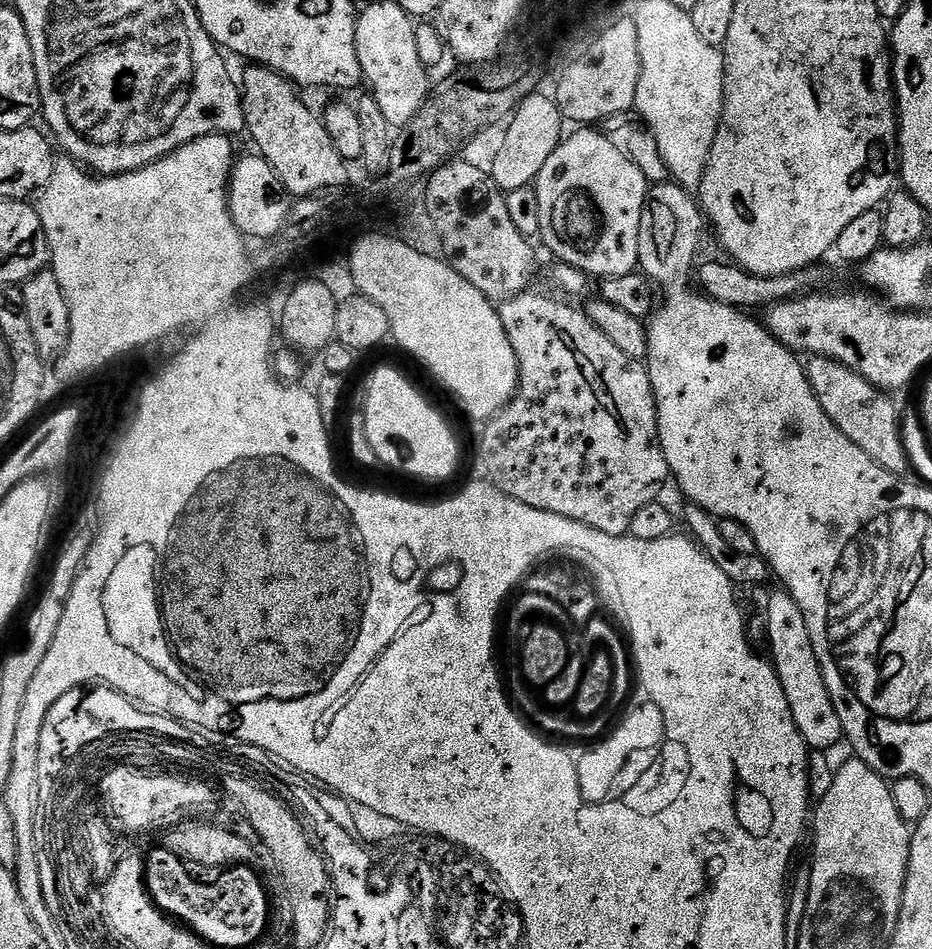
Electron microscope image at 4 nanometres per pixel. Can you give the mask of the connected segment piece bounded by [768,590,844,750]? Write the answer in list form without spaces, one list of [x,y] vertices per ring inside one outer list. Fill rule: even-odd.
[[[787,590],[779,591],[768,600],[768,644],[772,647],[770,663],[782,682],[782,690],[786,690],[786,702],[790,702],[790,714],[794,714],[798,734],[802,734],[809,749],[832,748],[844,740],[838,710],[834,710],[834,702],[826,690],[818,654],[814,650],[814,642],[810,642],[806,618],[792,595]]]

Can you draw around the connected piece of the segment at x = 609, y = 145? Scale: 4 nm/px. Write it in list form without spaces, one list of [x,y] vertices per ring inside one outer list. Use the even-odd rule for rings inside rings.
[[[584,126],[572,137],[561,139],[560,144],[554,150],[554,154],[550,154],[550,158],[546,158],[546,166],[542,166],[542,170],[536,175],[534,187],[538,194],[538,203],[542,209],[542,226],[540,227],[540,236],[544,244],[550,251],[556,255],[557,261],[574,266],[578,270],[588,273],[592,278],[603,278],[606,276],[625,276],[631,272],[637,271],[640,267],[640,255],[638,254],[638,246],[640,245],[640,227],[642,226],[642,214],[644,213],[644,205],[648,203],[648,189],[650,187],[648,179],[642,174],[642,170],[638,170],[638,166],[634,166],[634,162],[630,162],[630,158],[622,150],[618,150],[618,146],[614,146],[614,142],[610,142],[603,131],[593,130],[591,127]]]

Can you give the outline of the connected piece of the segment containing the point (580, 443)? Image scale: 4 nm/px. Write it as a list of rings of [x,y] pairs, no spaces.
[[[529,290],[518,294],[514,298],[503,301],[498,311],[502,318],[502,326],[510,338],[510,344],[514,346],[518,366],[520,367],[520,387],[516,390],[516,397],[507,404],[499,414],[483,425],[484,441],[480,448],[484,451],[484,464],[488,467],[487,479],[502,494],[522,502],[526,506],[534,506],[534,510],[546,510],[546,514],[562,514],[562,518],[570,518],[574,522],[582,522],[594,530],[602,530],[602,534],[614,534],[622,536],[630,533],[630,524],[634,522],[634,516],[642,506],[650,506],[661,499],[660,491],[664,483],[669,483],[670,473],[668,463],[664,457],[664,451],[660,445],[658,432],[658,410],[656,409],[656,395],[654,386],[650,382],[650,374],[647,367],[641,361],[634,358],[626,358],[598,326],[589,318],[583,307],[575,308],[575,303],[567,299],[555,300],[552,296],[543,296],[537,290]]]

